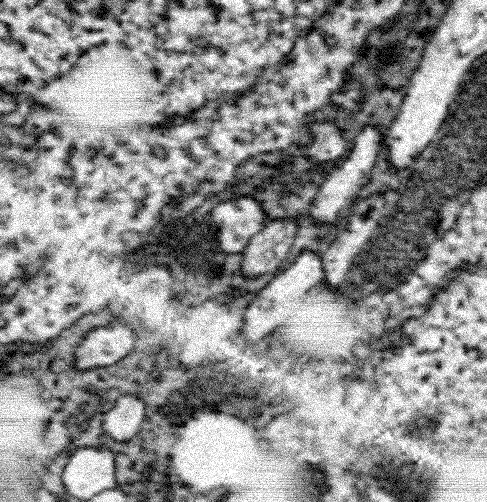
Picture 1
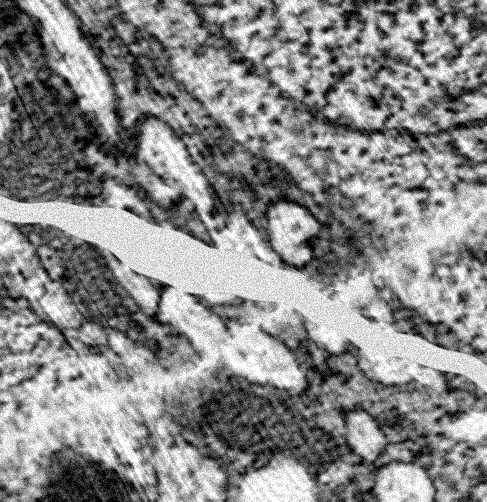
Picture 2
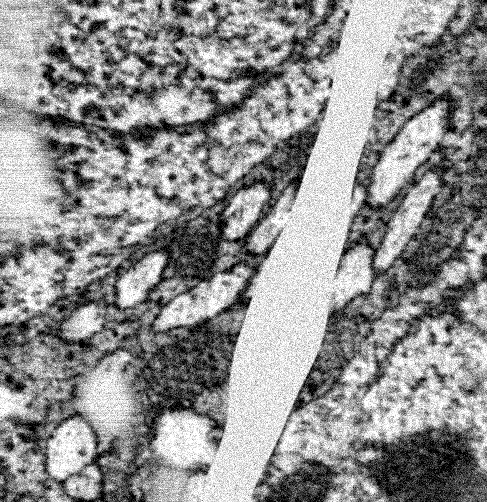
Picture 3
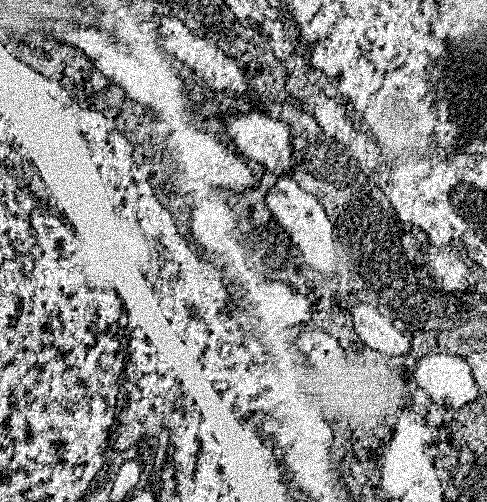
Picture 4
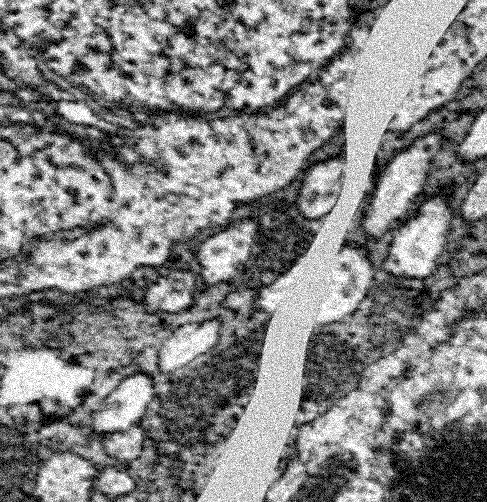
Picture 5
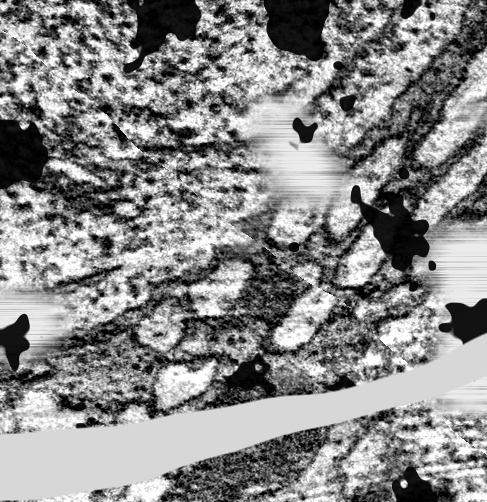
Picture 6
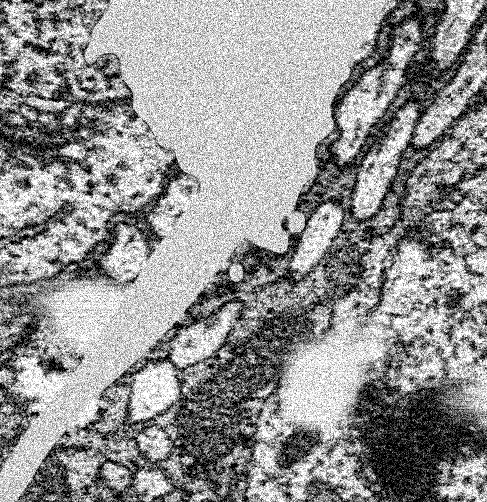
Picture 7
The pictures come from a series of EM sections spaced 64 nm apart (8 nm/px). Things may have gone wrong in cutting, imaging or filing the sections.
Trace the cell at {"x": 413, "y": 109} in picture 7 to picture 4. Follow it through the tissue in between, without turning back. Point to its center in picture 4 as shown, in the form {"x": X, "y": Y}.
{"x": 264, "y": 139}

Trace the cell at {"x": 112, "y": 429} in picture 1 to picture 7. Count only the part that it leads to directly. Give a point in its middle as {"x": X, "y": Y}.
{"x": 196, "y": 344}

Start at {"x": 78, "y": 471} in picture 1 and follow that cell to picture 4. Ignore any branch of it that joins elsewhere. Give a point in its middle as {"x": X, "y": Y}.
{"x": 448, "y": 378}

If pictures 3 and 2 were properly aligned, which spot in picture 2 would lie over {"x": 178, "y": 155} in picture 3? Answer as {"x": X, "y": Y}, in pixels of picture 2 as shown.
{"x": 360, "y": 156}

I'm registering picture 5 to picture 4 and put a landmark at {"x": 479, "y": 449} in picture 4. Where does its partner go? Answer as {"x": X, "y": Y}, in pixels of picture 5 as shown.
{"x": 43, "y": 445}

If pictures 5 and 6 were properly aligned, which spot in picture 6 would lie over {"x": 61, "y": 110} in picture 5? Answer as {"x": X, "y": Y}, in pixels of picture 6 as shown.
{"x": 58, "y": 170}

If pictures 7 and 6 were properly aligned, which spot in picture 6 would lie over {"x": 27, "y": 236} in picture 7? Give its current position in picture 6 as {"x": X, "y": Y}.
{"x": 69, "y": 288}

